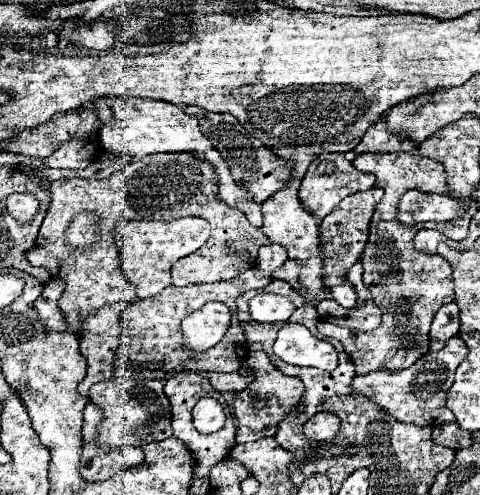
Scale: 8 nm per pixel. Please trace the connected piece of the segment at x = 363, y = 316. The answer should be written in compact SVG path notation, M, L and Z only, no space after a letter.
M356 261L354 267L350 267L346 275L348 283L356 289L358 301L356 307L344 309L338 303L318 303L316 311L324 321L330 321L338 327L354 329L354 331L374 331L380 325L380 309L374 305L372 295L368 295L368 289L362 285L362 263Z

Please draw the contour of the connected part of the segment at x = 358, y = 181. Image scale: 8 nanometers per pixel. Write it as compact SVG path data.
M322 153L318 159L314 159L302 179L298 197L300 201L308 207L308 211L312 211L312 215L316 217L326 217L344 197L358 193L358 191L368 191L370 187L374 187L376 179L370 173L362 173L358 171L352 161L348 161L342 153Z

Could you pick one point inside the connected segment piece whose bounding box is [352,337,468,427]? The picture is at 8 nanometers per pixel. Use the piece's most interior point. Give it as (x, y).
(417, 395)

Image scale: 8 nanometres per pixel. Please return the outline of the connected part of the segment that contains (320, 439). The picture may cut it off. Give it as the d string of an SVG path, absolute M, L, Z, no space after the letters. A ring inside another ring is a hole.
M316 413L304 425L304 437L314 441L316 447L322 447L326 443L332 443L338 429L340 429L340 419L334 413Z

